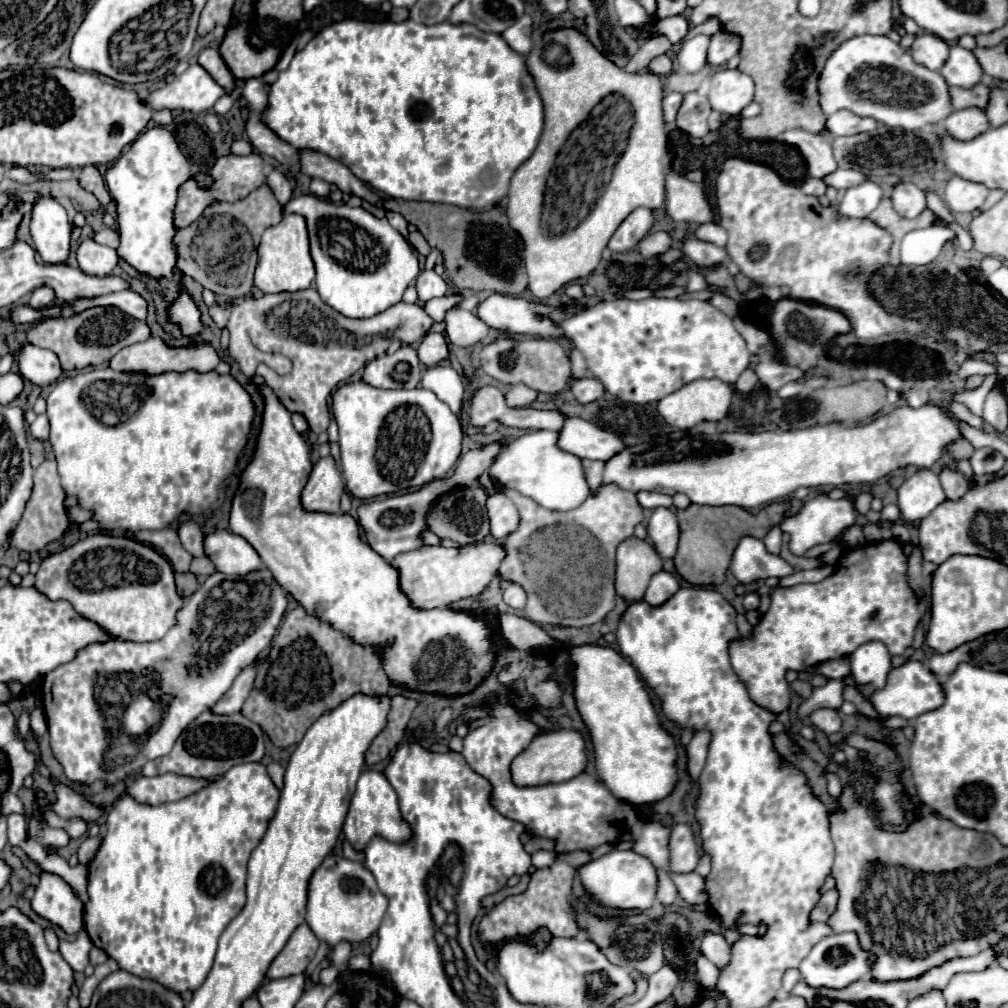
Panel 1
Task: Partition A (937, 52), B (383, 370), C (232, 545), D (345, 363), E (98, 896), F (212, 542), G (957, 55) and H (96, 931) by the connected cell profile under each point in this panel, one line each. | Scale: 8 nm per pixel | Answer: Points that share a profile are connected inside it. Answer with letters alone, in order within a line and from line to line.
A
B
C F
D
E H
G

